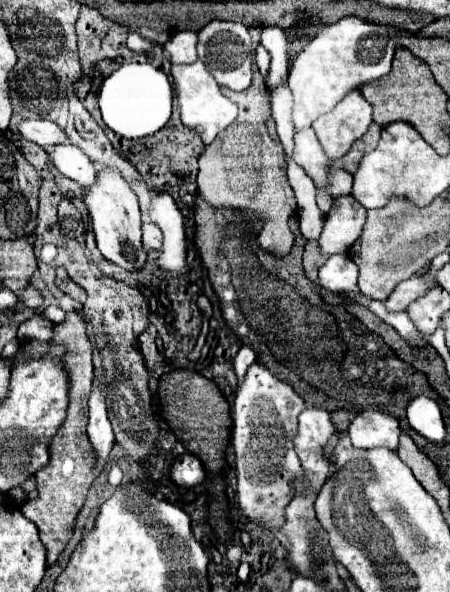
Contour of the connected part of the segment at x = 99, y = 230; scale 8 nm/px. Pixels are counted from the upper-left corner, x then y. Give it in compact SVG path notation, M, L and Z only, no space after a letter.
M104 168L98 172L96 184L84 194L84 204L92 216L92 226L96 232L96 242L102 256L124 270L142 270L146 264L146 250L142 248L142 220L138 198L114 168Z

